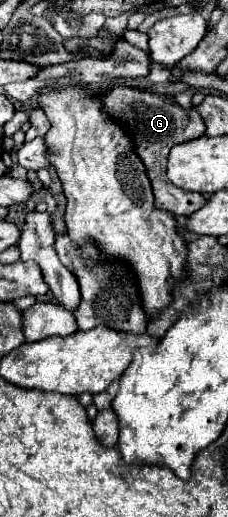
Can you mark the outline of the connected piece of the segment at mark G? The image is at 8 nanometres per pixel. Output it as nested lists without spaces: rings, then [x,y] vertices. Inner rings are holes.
[[[117,86],[107,94],[103,92],[101,102],[103,102],[105,114],[113,116],[115,120],[119,120],[121,124],[125,124],[131,130],[131,136],[135,138],[135,148],[137,148],[139,156],[143,158],[147,172],[149,172],[149,178],[151,178],[151,186],[153,186],[153,194],[155,194],[155,206],[169,210],[173,214],[183,214],[183,216],[189,216],[189,214],[197,212],[199,208],[203,208],[207,202],[203,194],[179,190],[167,178],[169,150],[175,144],[199,138],[205,132],[203,120],[199,118],[197,110],[191,108],[187,112],[177,102],[165,102],[161,94],[153,94],[153,92],[145,92],[145,90],[137,90],[137,88],[129,88],[129,86]]]

